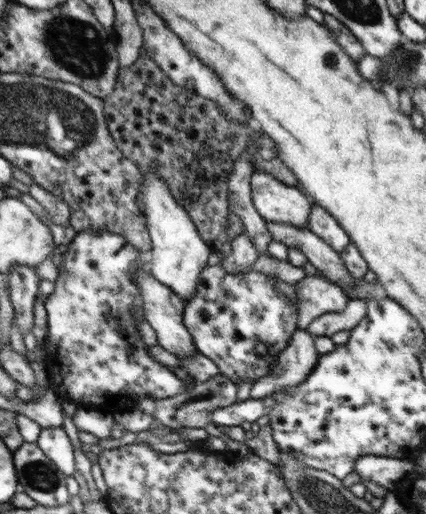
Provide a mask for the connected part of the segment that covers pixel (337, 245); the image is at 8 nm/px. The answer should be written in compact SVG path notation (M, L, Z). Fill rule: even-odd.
M313 205L307 225L307 229L310 232L319 236L319 238L338 253L346 250L347 246L351 243L349 236L325 208Z

